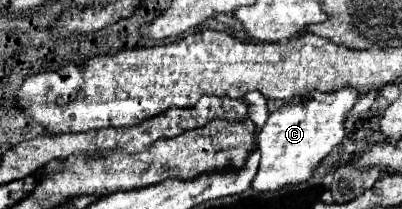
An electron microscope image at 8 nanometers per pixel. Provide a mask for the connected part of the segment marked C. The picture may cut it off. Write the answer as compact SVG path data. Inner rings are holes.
M344 88L332 94L312 92L312 96L298 104L286 104L268 116L268 122L258 134L260 166L252 180L254 192L276 192L290 184L302 184L312 178L322 160L344 138L344 116L356 104L358 94Z

